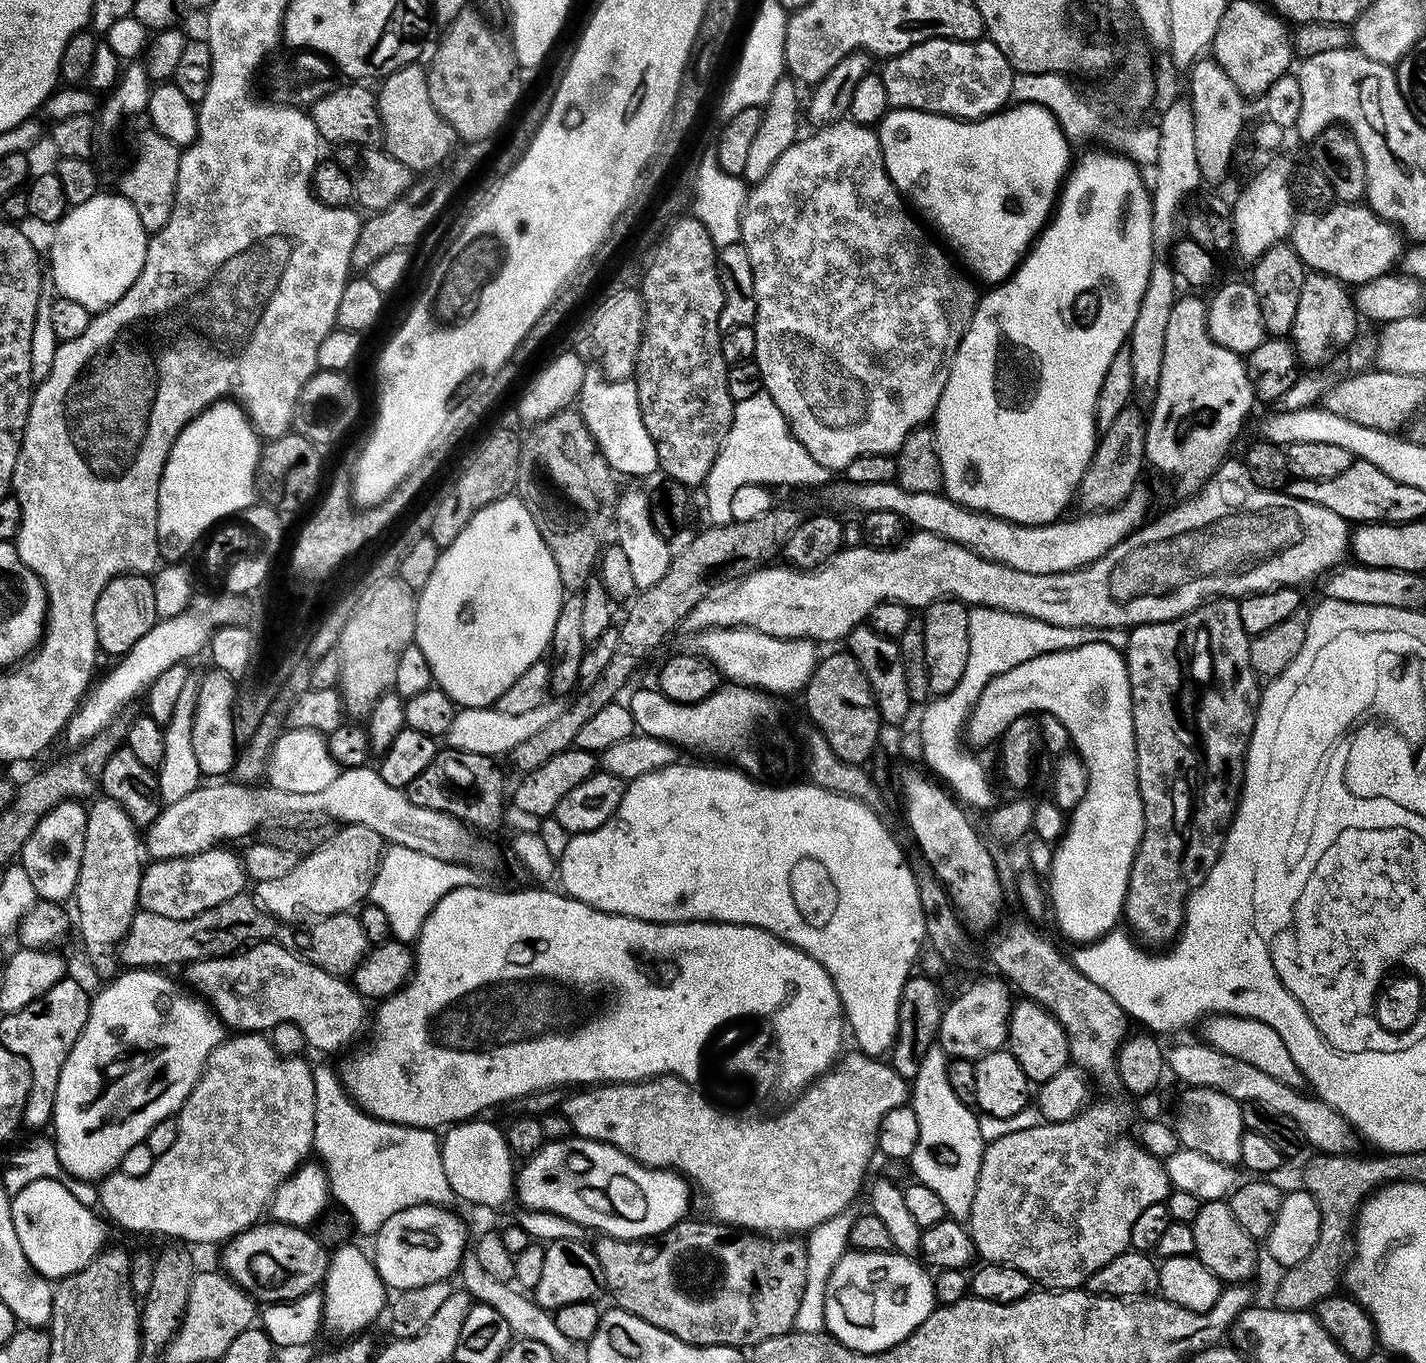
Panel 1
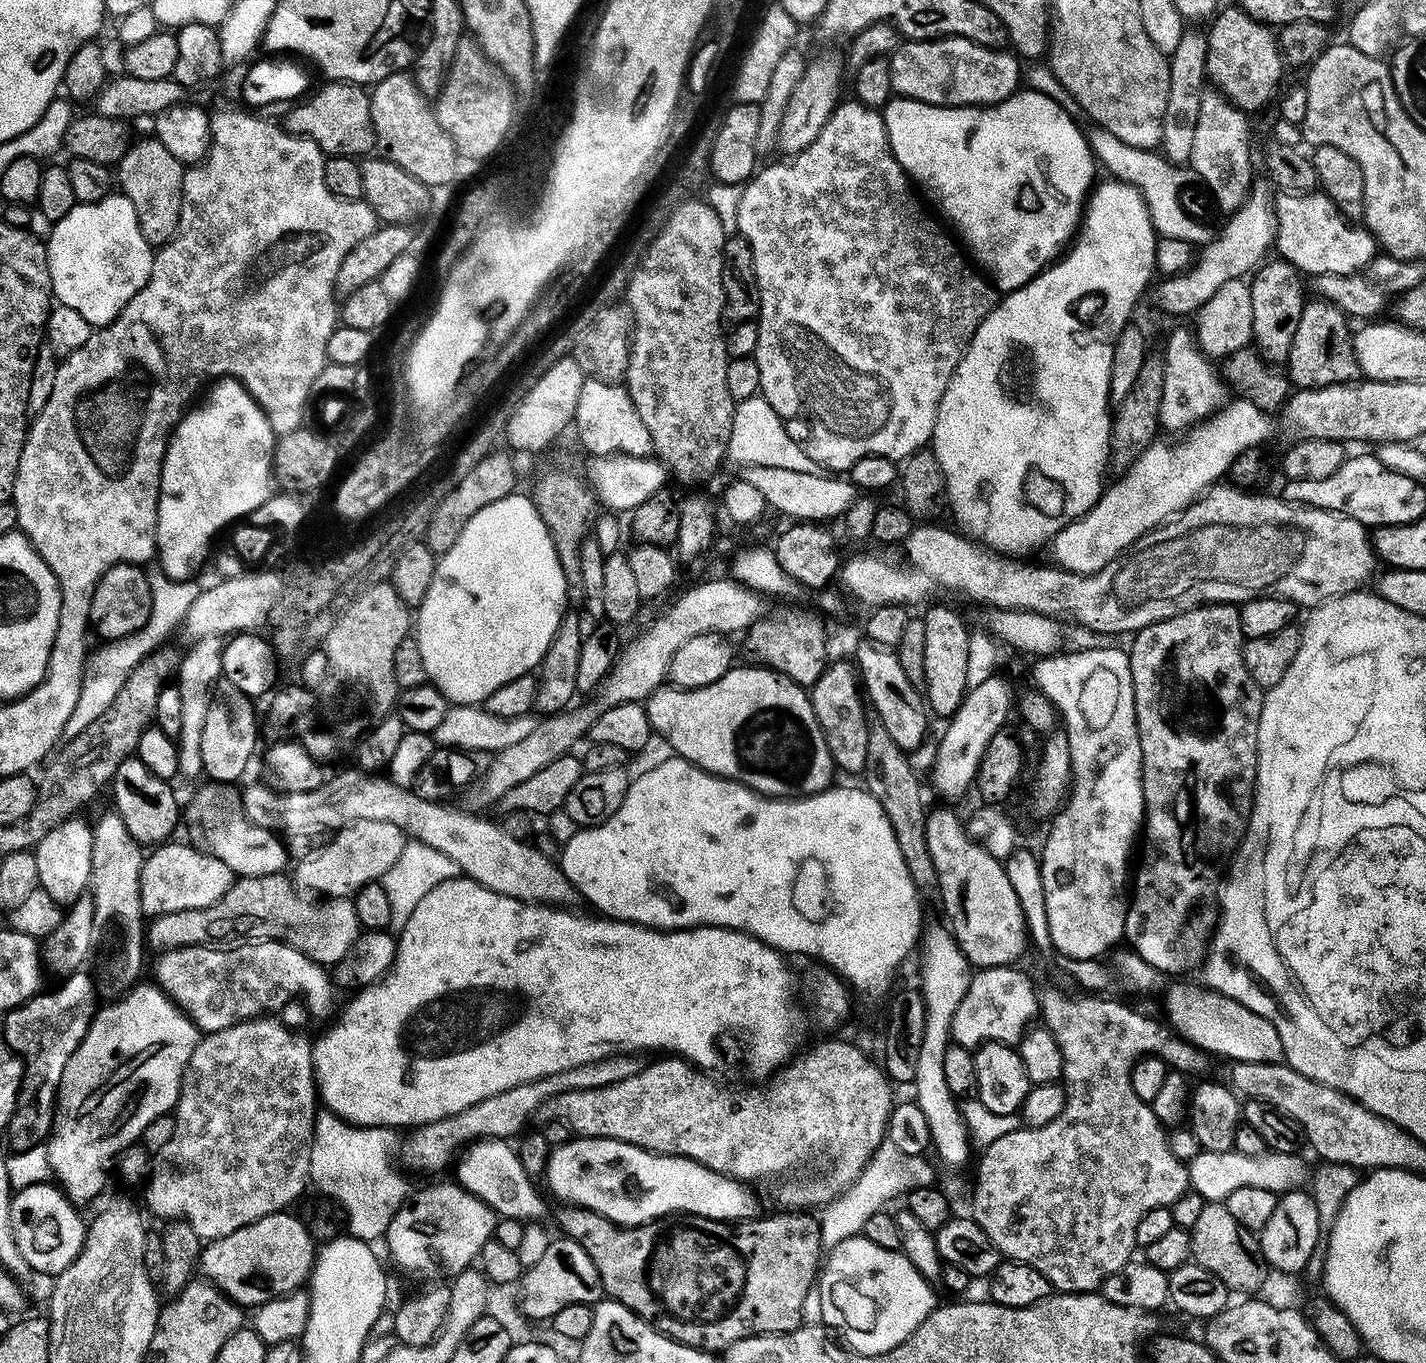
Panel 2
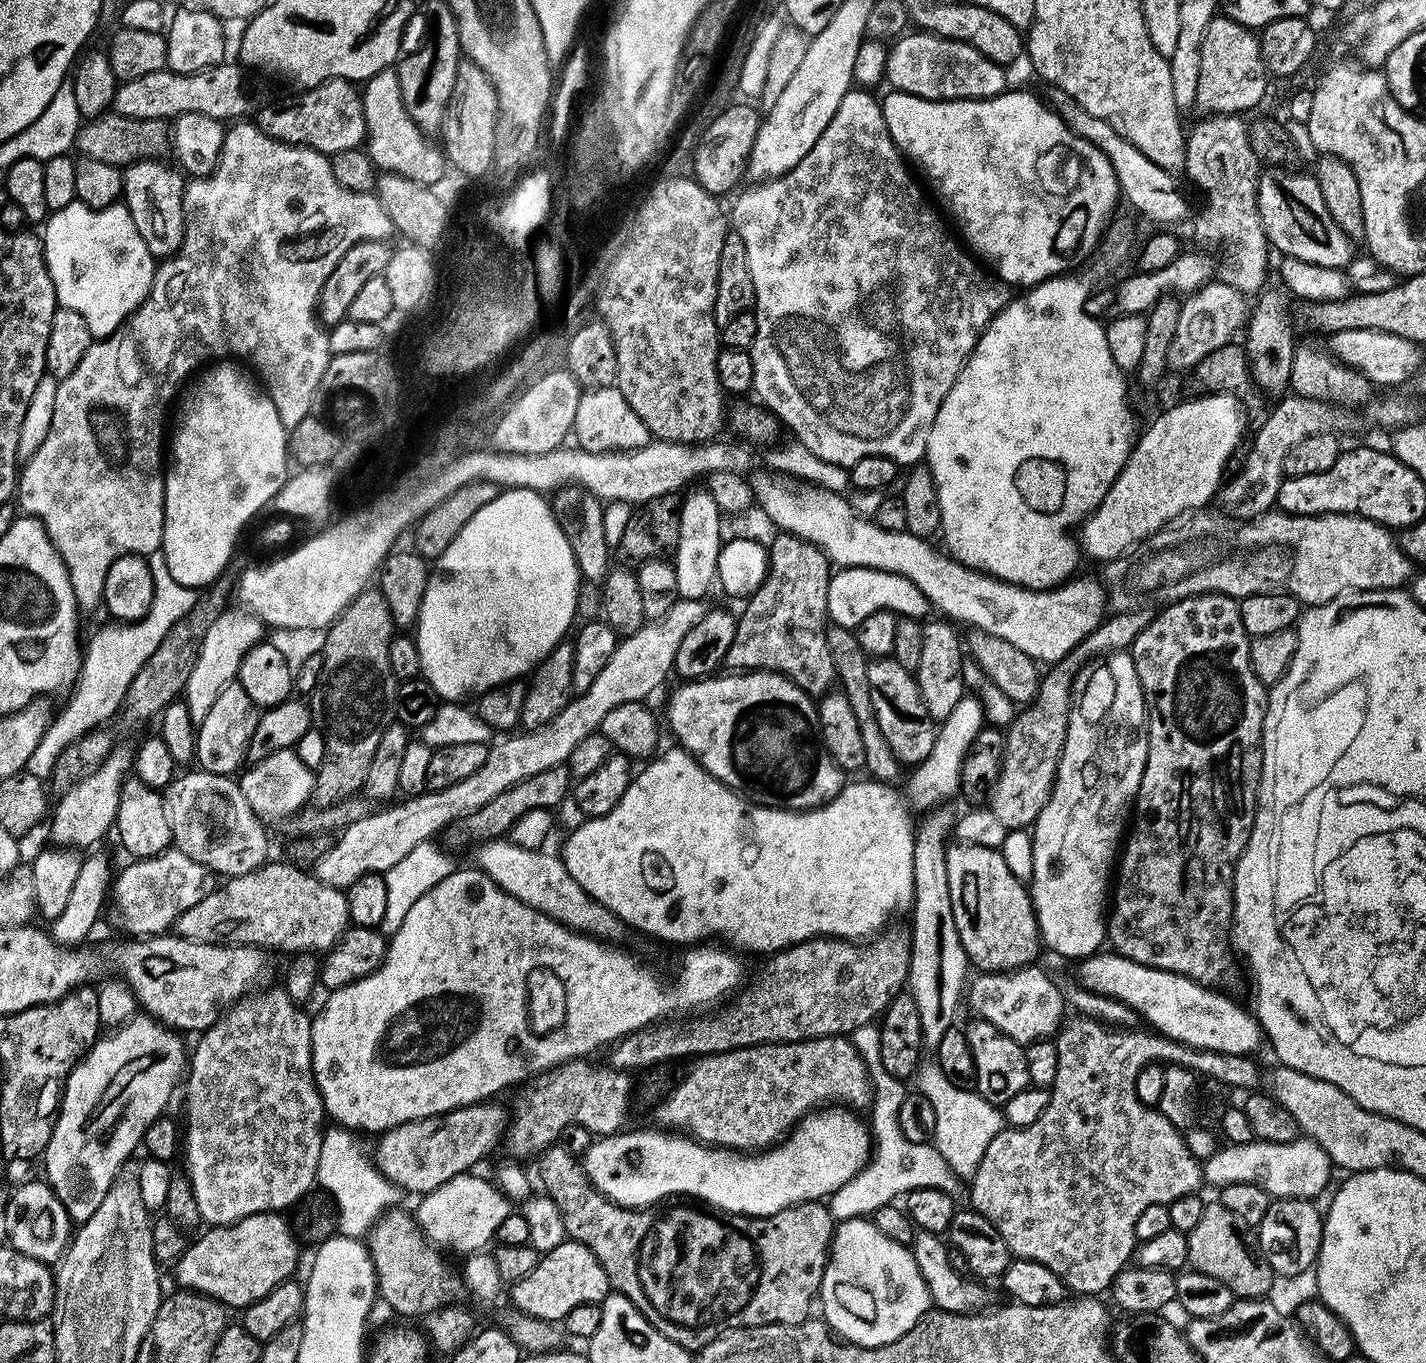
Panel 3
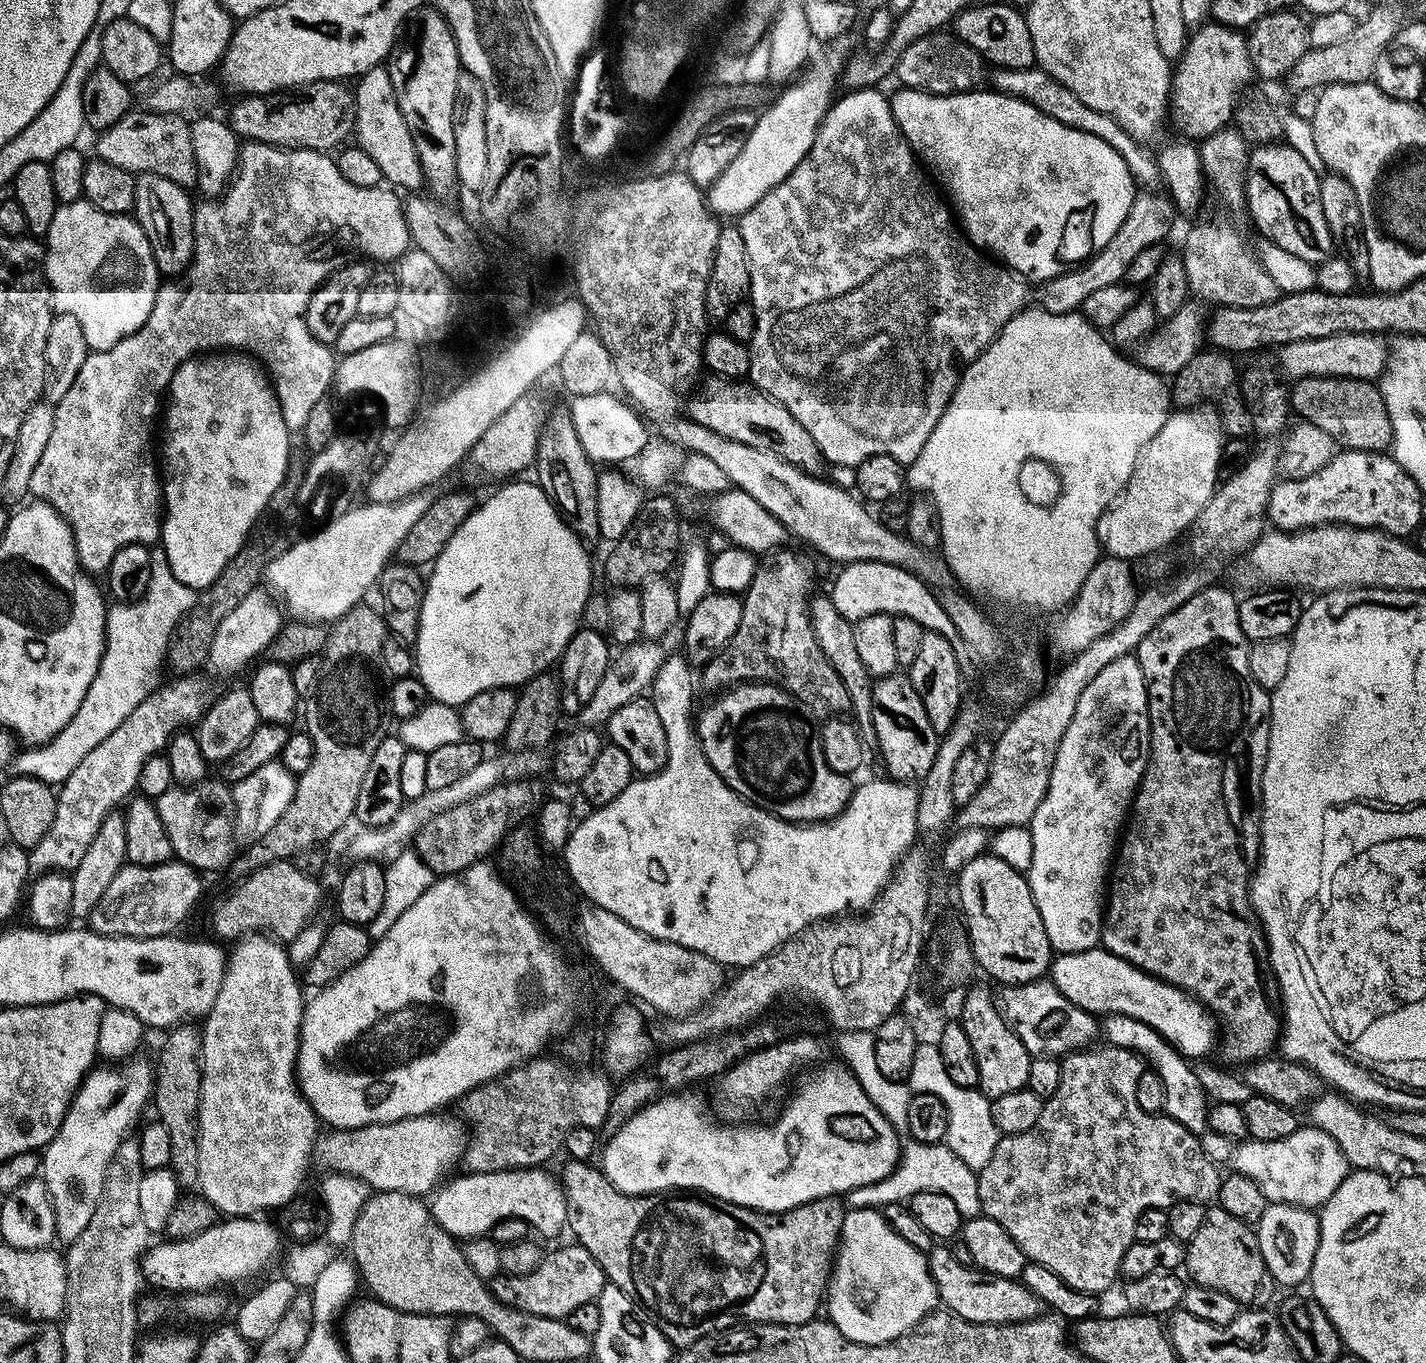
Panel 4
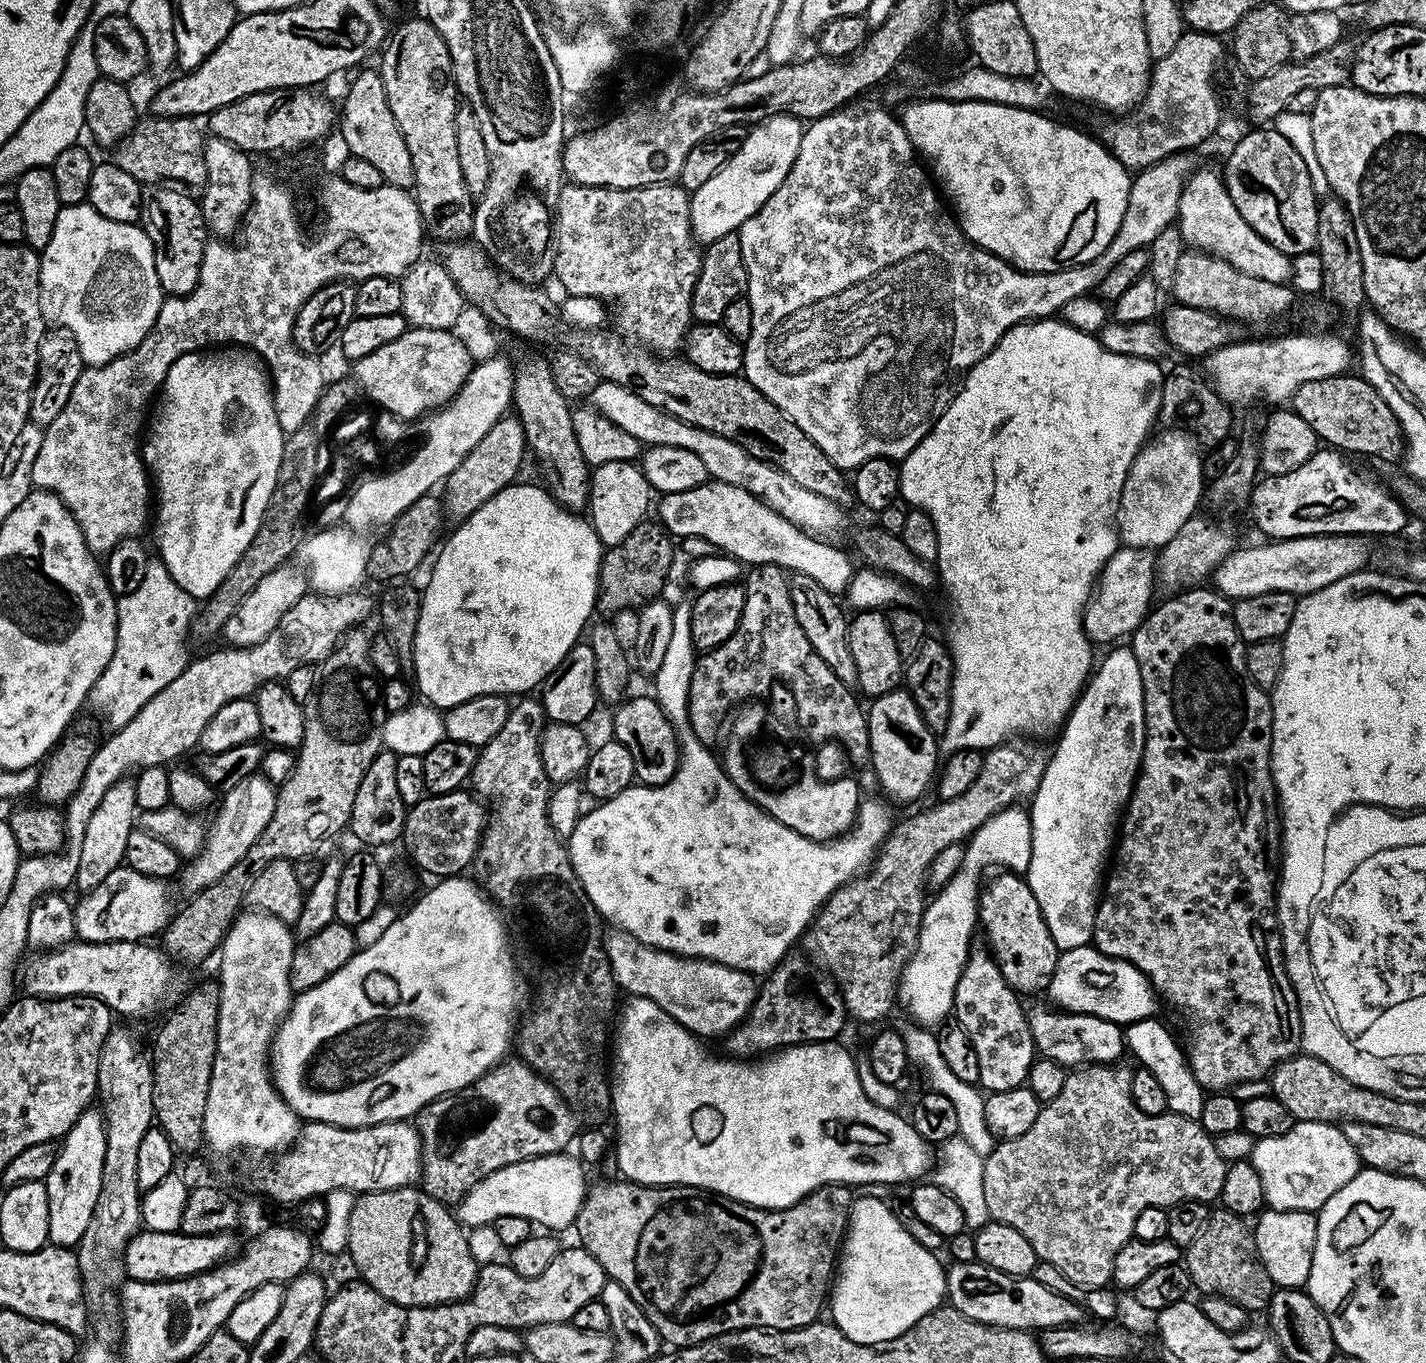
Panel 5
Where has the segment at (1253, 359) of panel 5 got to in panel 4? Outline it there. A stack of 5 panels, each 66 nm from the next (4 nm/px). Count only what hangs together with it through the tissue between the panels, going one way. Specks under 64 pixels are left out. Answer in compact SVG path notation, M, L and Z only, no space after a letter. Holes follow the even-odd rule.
M1347 332L1334 334L1330 338L1314 338L1302 342L1290 342L1279 349L1278 368L1285 377L1301 376L1345 376L1355 380L1375 381L1385 370L1389 358L1389 349L1385 341L1376 334ZM1288 375L1288 376L1287 376Z

